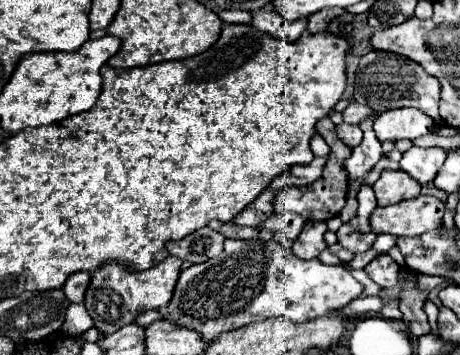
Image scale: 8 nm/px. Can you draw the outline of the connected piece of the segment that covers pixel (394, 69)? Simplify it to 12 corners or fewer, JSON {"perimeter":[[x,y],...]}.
{"perimeter":[[379,50],[361,58],[355,102],[413,106],[441,122],[441,82]]}

